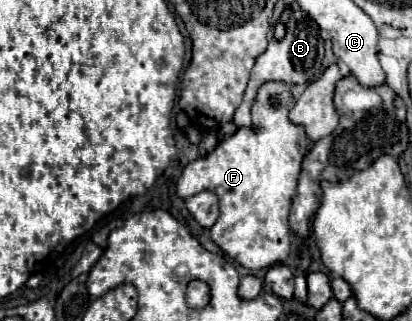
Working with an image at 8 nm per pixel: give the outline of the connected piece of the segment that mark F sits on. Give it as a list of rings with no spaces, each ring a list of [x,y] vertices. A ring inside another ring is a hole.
[[[266,82],[252,106],[252,126],[238,128],[236,134],[218,142],[210,154],[190,162],[176,184],[182,198],[202,190],[218,194],[220,218],[210,228],[210,236],[230,258],[250,270],[270,268],[290,254],[288,212],[296,194],[300,166],[310,146],[304,128],[288,120],[292,106],[294,100],[286,84]],[[270,98],[276,98],[278,104],[272,106]]]

